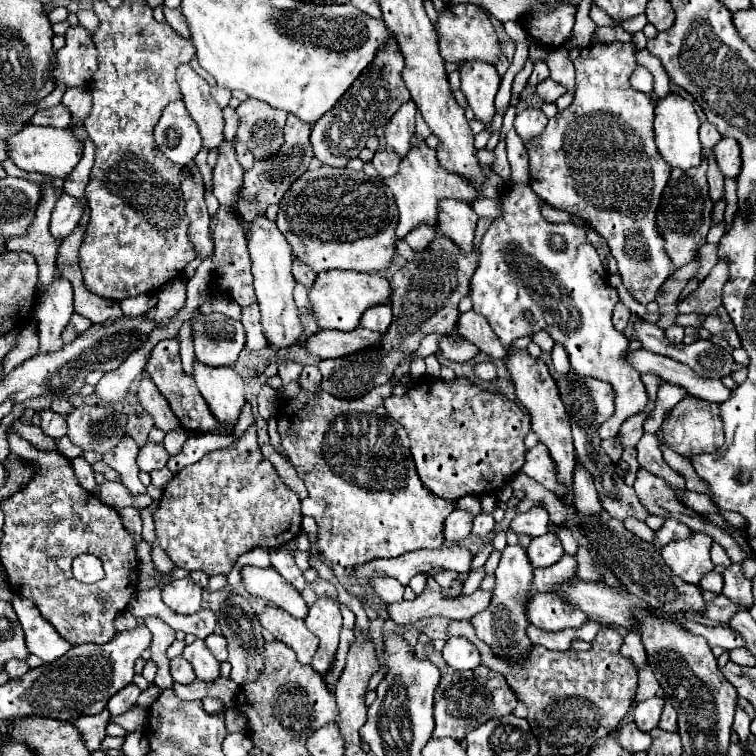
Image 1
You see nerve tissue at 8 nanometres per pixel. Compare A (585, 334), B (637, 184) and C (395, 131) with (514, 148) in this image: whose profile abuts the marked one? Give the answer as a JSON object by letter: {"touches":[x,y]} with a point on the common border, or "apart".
{"A":{"touches":[518,181]},"B":{"touches":[528,163]},"C":"apart"}

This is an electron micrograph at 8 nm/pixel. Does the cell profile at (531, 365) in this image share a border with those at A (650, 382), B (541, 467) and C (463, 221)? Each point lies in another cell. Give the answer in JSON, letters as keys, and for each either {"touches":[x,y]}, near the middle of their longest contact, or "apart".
{"A":"apart","B":{"touches":[554,466]},"C":"apart"}

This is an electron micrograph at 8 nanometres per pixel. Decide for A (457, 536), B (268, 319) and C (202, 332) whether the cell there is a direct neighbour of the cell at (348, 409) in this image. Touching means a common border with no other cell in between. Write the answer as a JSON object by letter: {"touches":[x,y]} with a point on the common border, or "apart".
{"A":{"touches":[443,526]},"B":"apart","C":"apart"}

